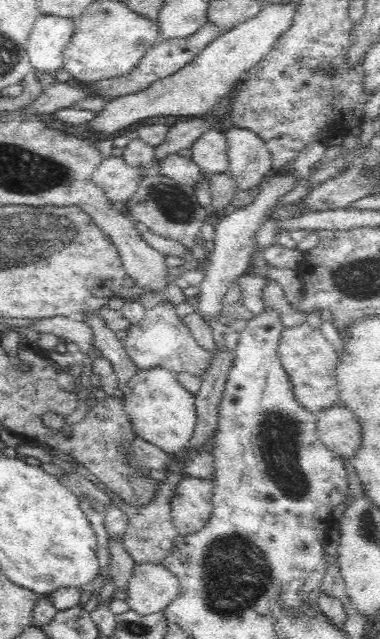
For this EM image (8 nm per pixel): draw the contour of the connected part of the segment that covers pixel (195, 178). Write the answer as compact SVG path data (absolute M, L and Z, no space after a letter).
M169 153L159 164L158 174L178 182L180 185L193 187L205 178L200 166L179 153Z

